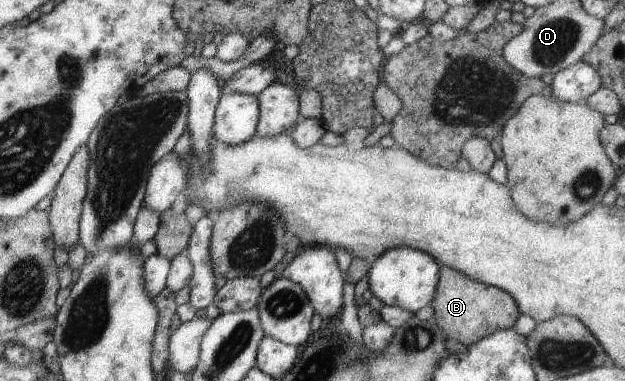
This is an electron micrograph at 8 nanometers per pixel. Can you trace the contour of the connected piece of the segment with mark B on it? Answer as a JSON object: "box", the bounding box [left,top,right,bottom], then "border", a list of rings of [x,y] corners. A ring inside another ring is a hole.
{"box":[430,266,520,346],"border":[[[447,266],[439,268],[438,281],[430,304],[434,324],[441,330],[441,335],[446,340],[455,340],[463,346],[475,344],[482,336],[497,330],[511,329],[520,313],[513,298],[503,290],[465,280],[461,274],[449,270]]]}

